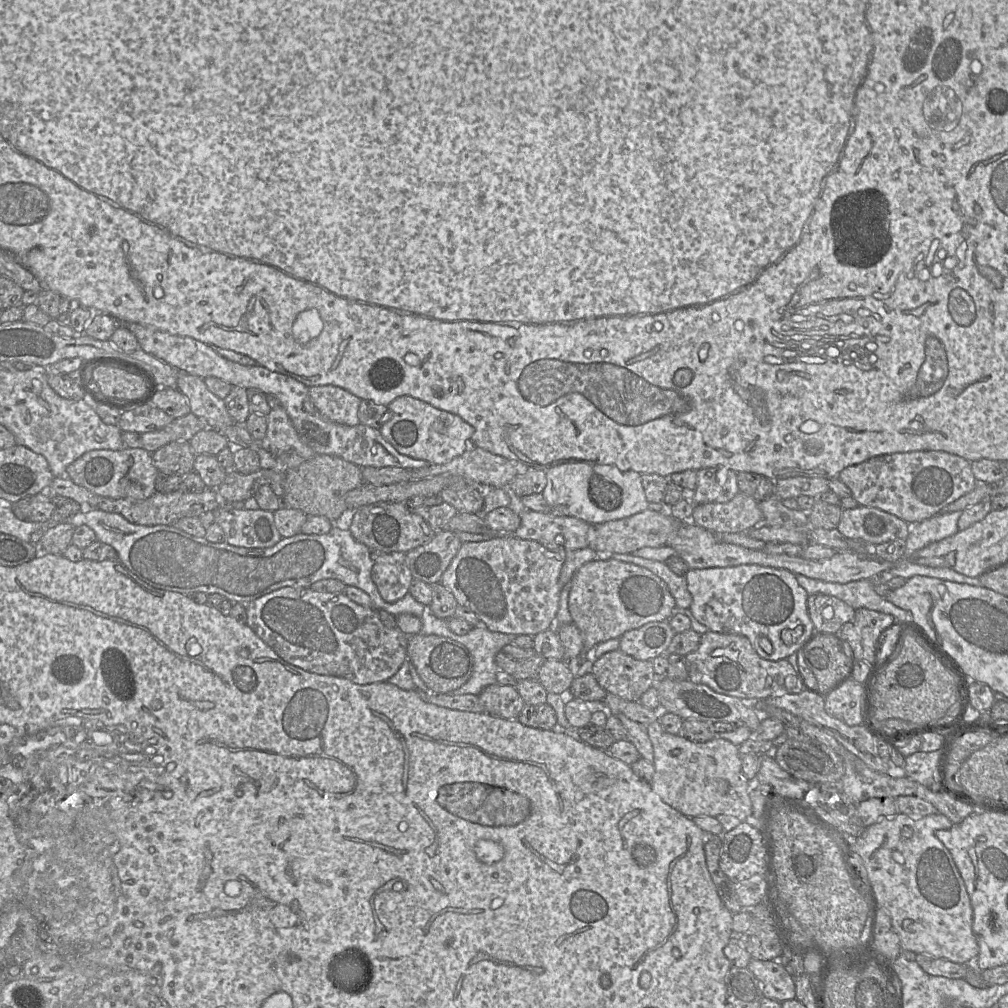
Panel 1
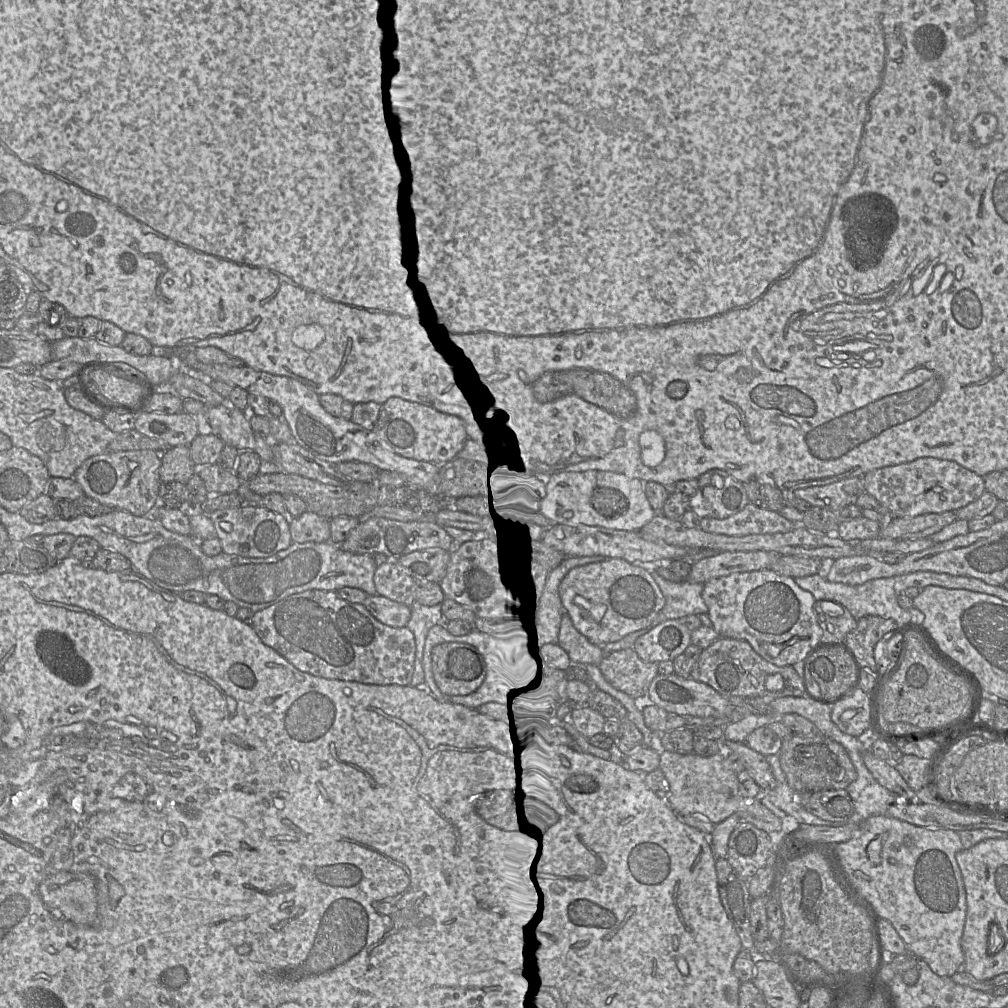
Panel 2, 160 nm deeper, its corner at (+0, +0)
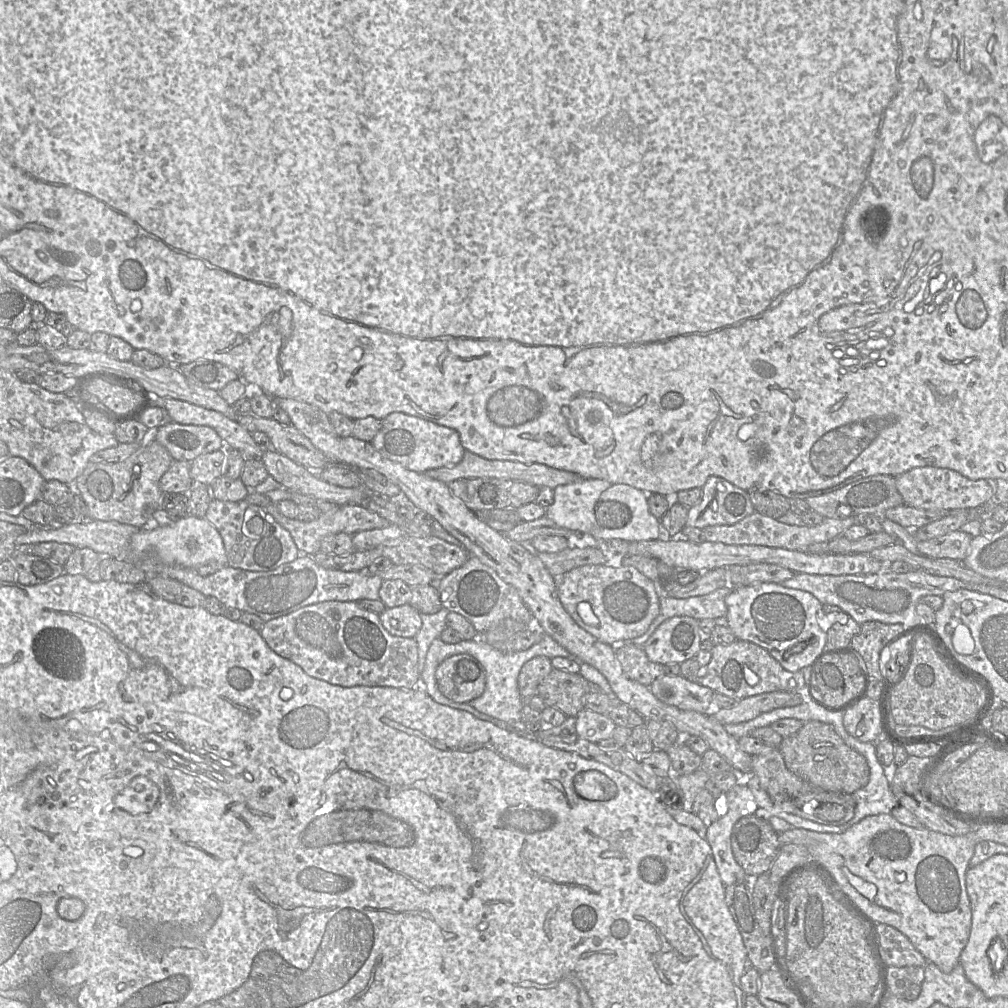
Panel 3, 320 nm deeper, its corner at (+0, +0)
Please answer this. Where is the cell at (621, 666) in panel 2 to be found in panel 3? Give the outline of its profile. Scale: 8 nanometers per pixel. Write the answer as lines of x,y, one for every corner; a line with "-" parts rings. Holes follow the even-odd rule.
615,647
615,655
625,675
644,686
650,686
655,679
665,675
664,665
650,661
642,647

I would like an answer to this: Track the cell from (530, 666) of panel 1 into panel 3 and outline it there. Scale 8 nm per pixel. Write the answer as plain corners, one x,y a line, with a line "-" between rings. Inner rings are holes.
553,668
538,685
537,695
546,706
560,710
567,717
576,717
584,709
584,696
592,689
579,673

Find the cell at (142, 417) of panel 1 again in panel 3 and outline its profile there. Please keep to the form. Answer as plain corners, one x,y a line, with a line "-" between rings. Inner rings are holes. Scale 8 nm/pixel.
173,421
157,429
149,429
140,446
154,440
163,445
174,460
192,461
199,455
227,447
209,426
183,425

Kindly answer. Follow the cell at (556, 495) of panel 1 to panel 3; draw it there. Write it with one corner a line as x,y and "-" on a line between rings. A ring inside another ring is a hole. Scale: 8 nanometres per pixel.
584,478
570,484
559,485
553,489
554,501
546,509
546,517
554,521
560,527
573,532
573,534
599,539
599,526
594,509
600,495
611,485
610,482
604,479

